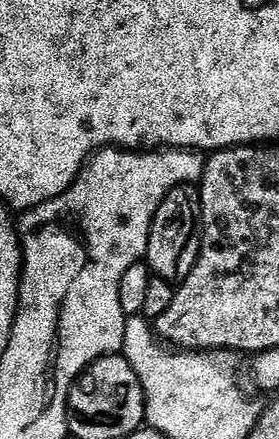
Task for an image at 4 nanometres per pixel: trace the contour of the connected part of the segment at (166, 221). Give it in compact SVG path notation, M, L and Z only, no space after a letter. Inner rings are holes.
M196 185L176 186L167 192L153 217L144 261L156 277L179 284L191 276L201 251L201 191Z

